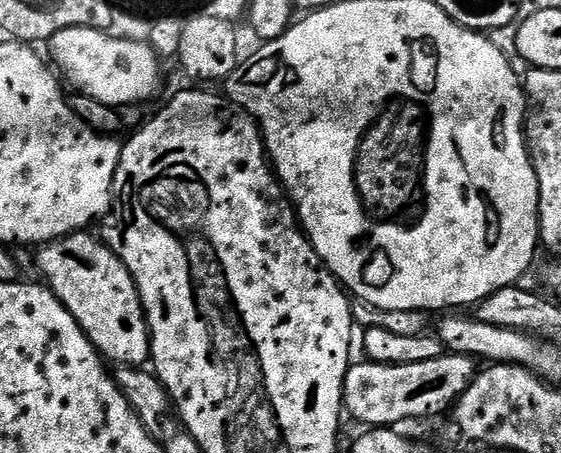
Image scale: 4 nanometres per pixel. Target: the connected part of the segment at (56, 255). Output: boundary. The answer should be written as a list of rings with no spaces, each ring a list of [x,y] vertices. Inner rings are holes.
[[[88,231],[73,232],[61,240],[44,245],[37,256],[37,268],[42,272],[44,283],[57,295],[59,302],[79,322],[79,326],[87,334],[98,352],[106,361],[117,366],[145,366],[150,363],[149,325],[145,318],[145,307],[141,305],[141,296],[137,293],[135,282],[123,266],[123,262],[109,249],[104,239],[88,236]]]

